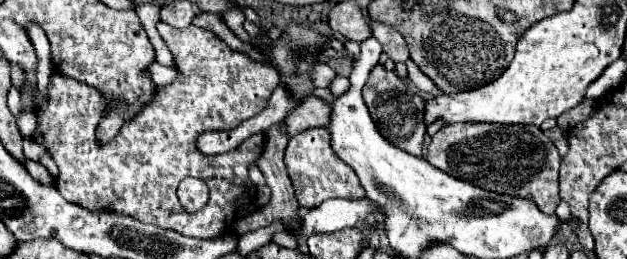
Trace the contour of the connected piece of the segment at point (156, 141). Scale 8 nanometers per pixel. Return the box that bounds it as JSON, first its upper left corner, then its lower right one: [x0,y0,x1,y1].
[32,22,280,238]

